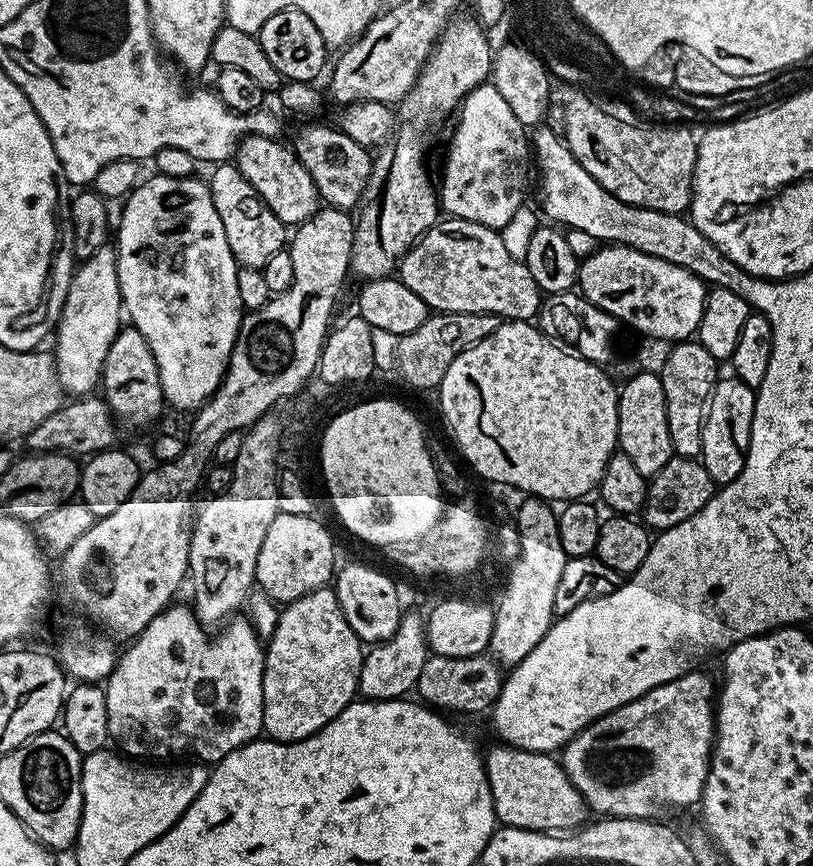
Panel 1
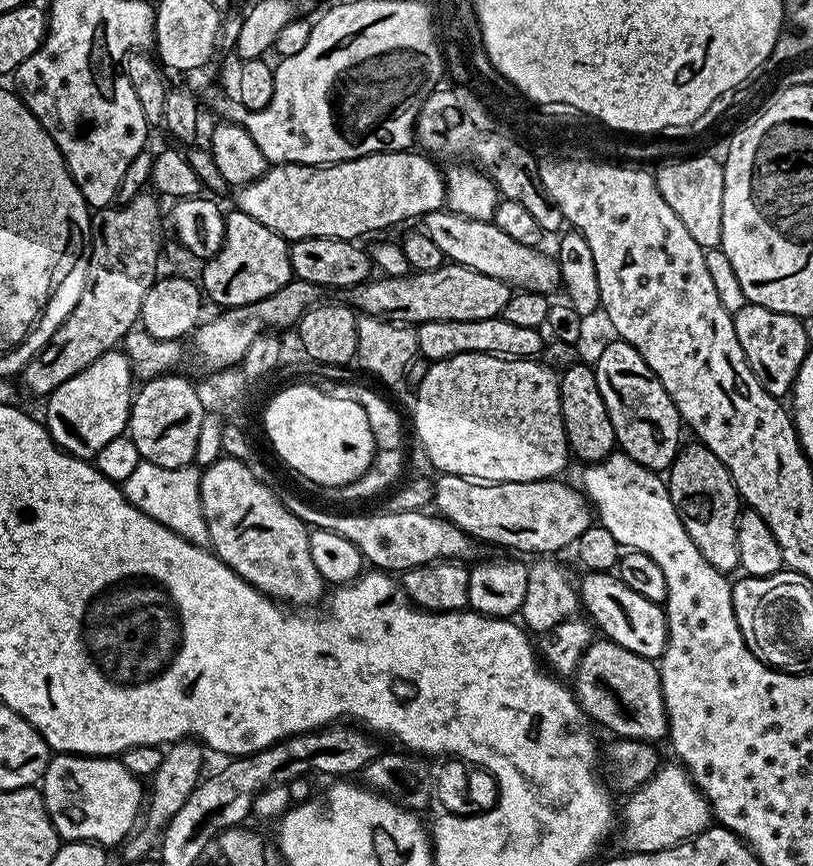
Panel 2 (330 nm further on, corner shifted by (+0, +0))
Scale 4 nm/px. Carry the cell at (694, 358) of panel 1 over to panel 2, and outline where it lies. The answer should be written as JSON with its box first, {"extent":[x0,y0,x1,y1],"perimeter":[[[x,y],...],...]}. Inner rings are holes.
{"extent":[667,442,742,574],"perimeter":[[[691,442],[676,453],[676,460],[667,469],[668,493],[682,518],[682,526],[690,534],[702,556],[719,572],[730,574],[739,567],[737,552],[737,518],[742,511],[742,501],[733,486],[733,479],[717,455],[699,442]]]}

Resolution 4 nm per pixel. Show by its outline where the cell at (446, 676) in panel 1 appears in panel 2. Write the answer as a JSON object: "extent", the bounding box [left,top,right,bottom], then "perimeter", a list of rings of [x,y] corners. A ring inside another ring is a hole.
{"extent":[575,638,668,742],"perimeter":[[[596,638],[580,656],[575,668],[576,700],[589,721],[600,723],[613,732],[613,737],[625,740],[657,742],[667,737],[668,715],[662,698],[660,669],[653,661],[623,649],[612,640]]]}

